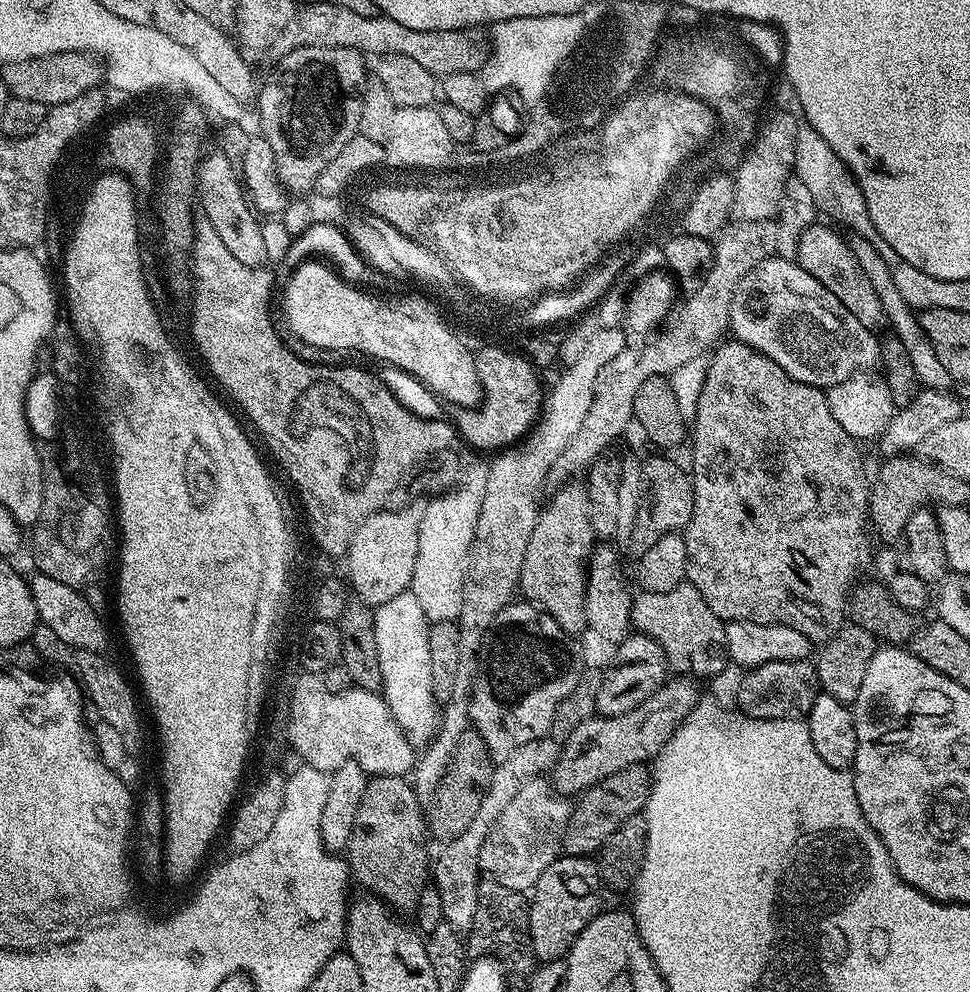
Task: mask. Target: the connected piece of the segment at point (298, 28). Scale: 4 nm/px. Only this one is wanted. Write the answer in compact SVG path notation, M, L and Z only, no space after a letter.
M331 2L308 4L297 11L296 16L277 38L274 48L277 53L292 52L295 48L349 48L375 58L382 54L403 54L414 58L430 74L438 78L450 74L475 72L480 59L486 58L488 32L483 27L459 28L458 30L410 30L402 22L394 22L389 16L354 14Z

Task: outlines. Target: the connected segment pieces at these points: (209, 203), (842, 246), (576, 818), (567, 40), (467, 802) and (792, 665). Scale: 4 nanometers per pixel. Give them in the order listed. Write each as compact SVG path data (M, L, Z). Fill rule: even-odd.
M219 150L209 153L201 160L197 172L198 202L202 204L203 215L226 245L226 250L242 265L261 267L267 263L268 242L259 224L261 221L247 201L238 170ZM200 196L200 198L199 198Z
M822 222L814 223L803 232L796 251L796 262L808 274L822 282L858 322L867 328L877 329L877 325L882 324L885 319L874 286L867 280L866 274L862 274L861 267L858 266L845 237L842 238L836 231L822 224Z
M635 764L626 770L618 770L618 774L610 774L610 778L602 778L602 782L580 793L572 805L570 822L566 822L563 851L570 856L587 857L599 853L610 834L614 834L614 830L618 830L618 826L622 826L626 818L634 818L643 813L644 807L648 805L648 795L652 792L653 783L649 769L643 764Z
M560 17L559 19L549 20L526 20L524 18L512 18L512 24L503 24L501 21L499 21L500 28L496 27L496 56L492 56L492 64L488 64L488 73L482 77L485 90L489 90L489 88L501 88L506 84L512 84L513 87L520 88L520 92L522 92L524 95L536 96L536 88L540 88L540 84L548 84L550 74L552 74L552 70L556 68L556 59L558 59L560 56L564 56L564 53L568 52L568 48L575 45L576 40L582 33L583 22L584 20L577 17L573 17L572 19Z
M475 730L464 732L462 738L458 740L458 747L448 773L442 778L438 790L430 798L432 809L429 807L426 812L426 828L431 839L433 836L434 839L440 840L439 842L457 840L462 830L470 826L490 786L493 767L494 761L492 755L488 753L482 734L478 734Z
M811 659L798 662L766 662L745 671L736 688L736 704L741 716L755 720L798 720L807 717L814 698L822 695L816 665Z

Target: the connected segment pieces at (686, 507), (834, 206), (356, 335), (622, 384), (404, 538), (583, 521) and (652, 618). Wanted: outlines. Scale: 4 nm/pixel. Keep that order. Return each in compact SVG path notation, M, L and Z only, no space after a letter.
M656 454L660 456L647 457L644 460L642 468L642 500L638 506L638 514L634 521L633 536L630 541L630 547L636 554L650 550L650 546L654 546L654 542L658 542L658 538L662 538L671 532L680 532L687 528L690 518L694 514L694 490L692 489L692 477L687 471L684 472L672 460L667 460L667 455Z
M808 124L805 128L798 125L794 162L795 179L801 180L810 189L817 209L823 215L825 212L826 215L833 216L838 223L845 224L852 236L866 238L866 242L870 242L870 246L874 246L874 250L878 250L878 254L882 254L882 258L886 258L888 264L895 265L898 260L897 254L890 242L886 242L882 234L878 234L874 221L870 218L870 210L866 206L860 183L852 175L852 171L840 161L838 154L830 150L830 142L826 142L826 138L822 138L822 134L818 134L818 130L814 130Z
M305 262L292 273L283 285L283 319L288 321L292 334L311 346L372 355L385 365L409 372L426 385L445 405L456 408L475 408L485 398L486 384L480 381L474 352L458 339L446 338L436 324L404 319L388 308L380 308L383 300L349 284L324 262Z
M775 219L762 222L737 220L729 223L715 237L710 274L706 274L706 282L702 282L702 286L698 286L698 290L694 290L685 299L688 301L682 306L679 305L678 320L673 319L659 333L661 336L653 344L646 345L637 356L628 356L627 351L622 351L610 362L606 362L606 366L602 366L590 410L586 410L586 418L578 429L578 434L574 434L574 442L570 442L570 446L562 450L562 458L554 462L551 474L553 481L564 482L569 478L579 477L576 476L579 472L580 475L587 473L588 469L607 453L604 451L627 430L628 423L633 423L634 397L642 387L642 382L646 382L646 378L671 377L672 373L686 366L686 362L701 359L705 355L704 351L707 353L721 343L722 337L730 328L728 319L736 287L744 281L747 272L757 268L761 262L773 255L775 250Z
M414 502L397 511L377 512L360 525L346 553L346 566L354 571L361 603L375 608L411 587L422 512L423 507Z
M580 482L557 487L560 489L553 494L552 501L550 496L537 518L534 534L530 534L530 546L526 546L519 586L525 601L535 604L542 612L548 612L550 618L569 634L585 631L588 623L584 605L589 573L586 565L594 551L594 533L588 517L588 490L583 483L576 483Z
M687 582L678 585L674 590L665 592L641 591L632 601L632 628L639 635L654 638L658 646L668 659L669 669L673 673L683 674L688 678L701 678L700 676L716 676L726 665L726 653L724 651L724 625L725 621L720 620L710 606L706 606L706 598L693 584Z

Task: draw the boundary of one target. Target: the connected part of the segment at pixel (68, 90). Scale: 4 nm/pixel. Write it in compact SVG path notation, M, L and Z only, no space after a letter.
M59 52L19 60L4 64L2 70L2 79L15 99L42 102L45 106L70 102L70 98L78 98L78 94L86 94L91 88L100 88L106 76L105 65L90 52Z

